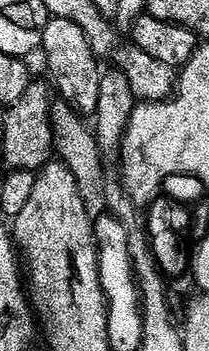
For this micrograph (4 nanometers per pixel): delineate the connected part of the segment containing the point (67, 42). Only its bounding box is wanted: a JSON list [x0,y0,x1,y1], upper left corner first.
[39,18,102,117]

